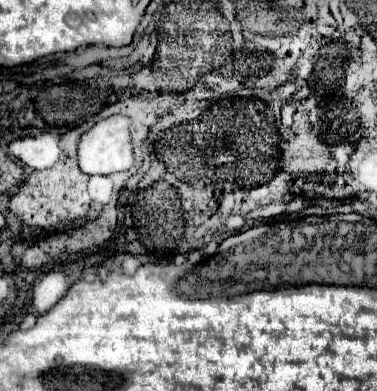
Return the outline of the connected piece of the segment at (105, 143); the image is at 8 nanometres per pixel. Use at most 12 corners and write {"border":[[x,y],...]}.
{"border":[[131,118],[97,122],[79,142],[85,174],[135,164]]}

